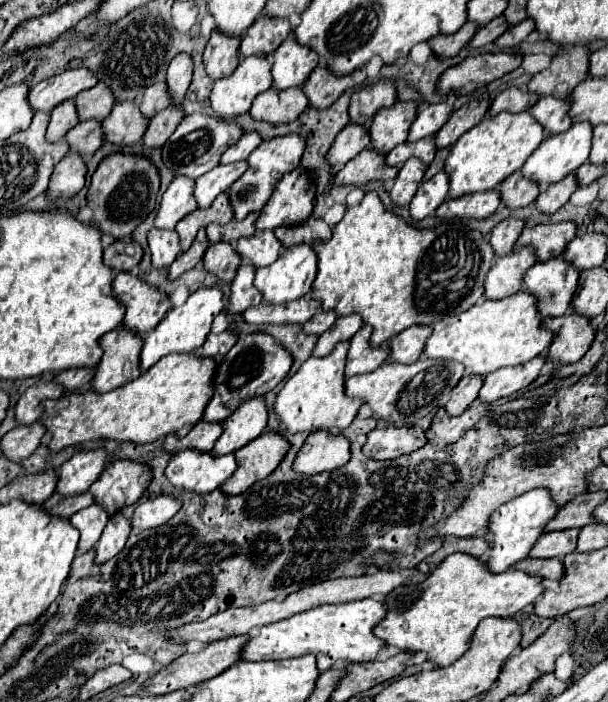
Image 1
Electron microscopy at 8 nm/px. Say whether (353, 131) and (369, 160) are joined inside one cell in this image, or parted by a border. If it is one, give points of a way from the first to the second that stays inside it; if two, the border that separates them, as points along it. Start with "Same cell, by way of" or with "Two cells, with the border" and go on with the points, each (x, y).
Two cells, with the border (337, 169), (343, 168), (351, 159), (354, 159), (357, 155), (359, 155), (359, 153), (361, 153), (363, 149), (369, 147)

